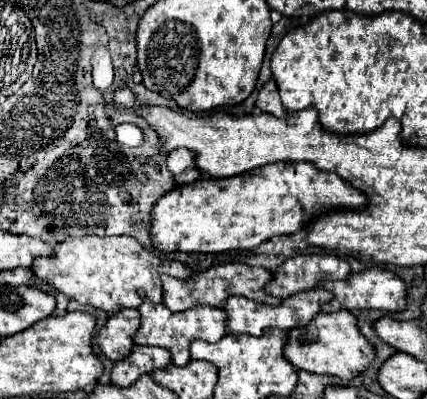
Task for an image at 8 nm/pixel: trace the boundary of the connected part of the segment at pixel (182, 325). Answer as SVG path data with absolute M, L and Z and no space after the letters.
M149 299L143 301L139 307L141 313L141 331L137 331L137 345L151 345L151 347L163 347L173 353L173 363L183 367L191 361L189 345L195 339L203 339L209 343L217 343L221 337L227 335L227 315L225 309L217 307L193 307L189 311L171 313L163 303L155 305Z

